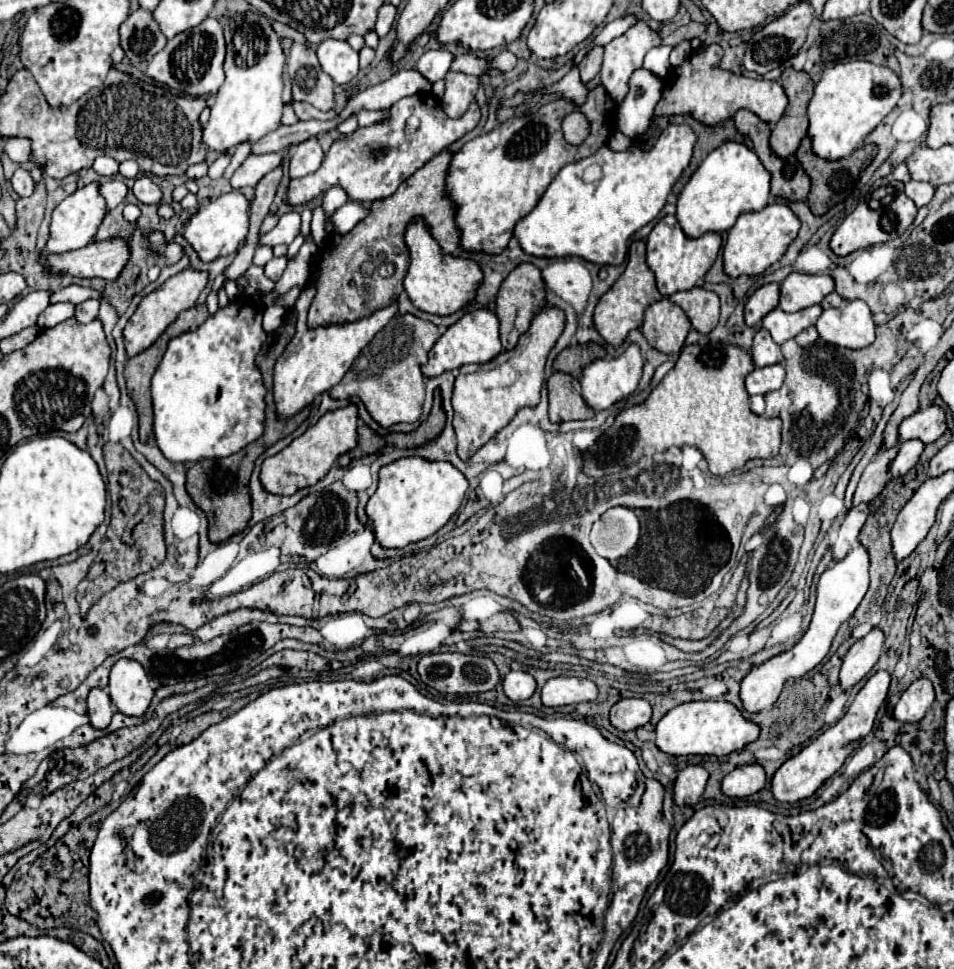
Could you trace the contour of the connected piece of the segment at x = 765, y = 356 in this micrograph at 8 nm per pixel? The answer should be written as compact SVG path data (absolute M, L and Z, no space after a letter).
M759 329L759 333L755 335L753 341L753 363L755 367L767 367L767 365L775 365L775 363L783 363L785 357L781 353L781 347L771 339L767 329Z

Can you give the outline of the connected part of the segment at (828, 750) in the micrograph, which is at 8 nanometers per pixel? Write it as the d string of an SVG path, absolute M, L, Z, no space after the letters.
M879 669L877 673L873 673L867 679L867 683L861 687L861 691L855 695L853 703L847 707L847 713L833 727L823 731L815 741L811 741L807 747L803 747L797 755L789 757L775 771L775 775L771 779L771 791L773 791L773 797L777 801L795 803L795 801L801 801L805 797L811 797L831 775L835 775L841 769L847 755L861 743L861 739L865 735L871 733L875 715L877 715L879 707L883 705L883 701L887 699L889 681L891 681L891 677L887 671Z

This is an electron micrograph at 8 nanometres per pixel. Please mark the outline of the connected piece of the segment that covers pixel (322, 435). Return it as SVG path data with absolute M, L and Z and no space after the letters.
M347 405L337 411L325 413L313 427L309 427L301 437L293 439L289 447L279 451L273 457L267 457L261 465L261 485L267 493L273 495L293 495L303 487L311 487L321 481L335 459L357 445L357 407Z

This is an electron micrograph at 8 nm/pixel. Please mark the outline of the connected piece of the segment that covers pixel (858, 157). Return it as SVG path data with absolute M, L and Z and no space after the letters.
M803 137L801 139L801 145L799 145L799 149L797 149L797 159L799 159L799 163L801 163L801 167L805 169L805 173L811 177L811 191L809 191L809 197L807 197L807 203L809 203L809 207L811 207L811 211L813 211L813 215L823 215L823 213L827 213L833 205L837 205L837 203L841 203L843 199L847 199L849 195L851 195L851 191L853 191L853 187L855 187L855 183L857 183L857 179L859 179L859 175L861 175L861 171L873 161L873 157L875 157L875 149L871 147L859 147L853 155L849 155L849 157L843 157L843 159L839 159L839 161L827 161L827 159L821 159L821 157L817 157L817 155L813 155L813 151L811 151L811 139L809 137Z

